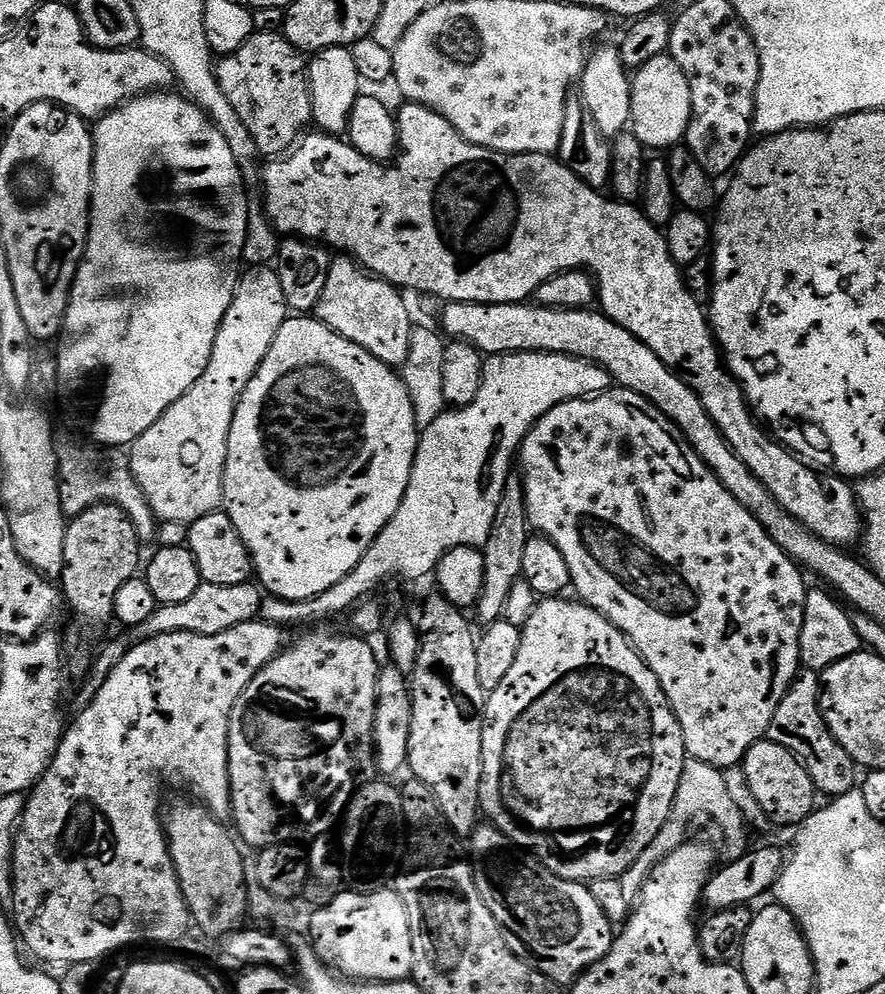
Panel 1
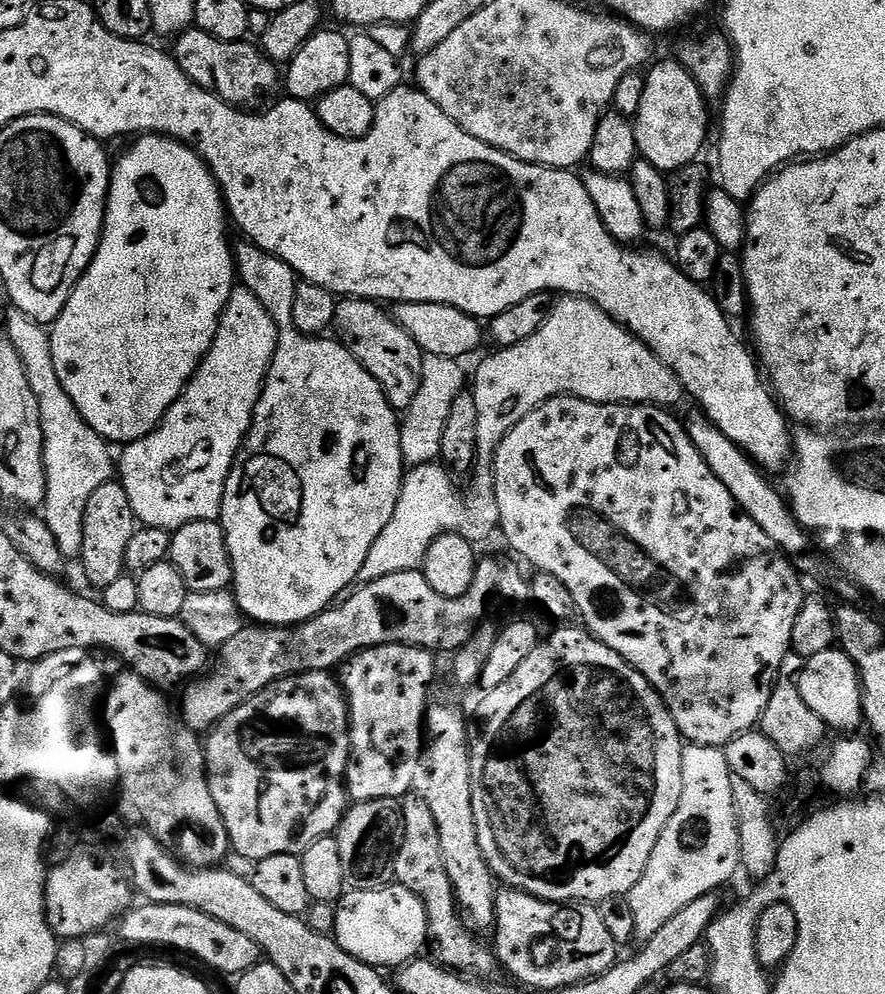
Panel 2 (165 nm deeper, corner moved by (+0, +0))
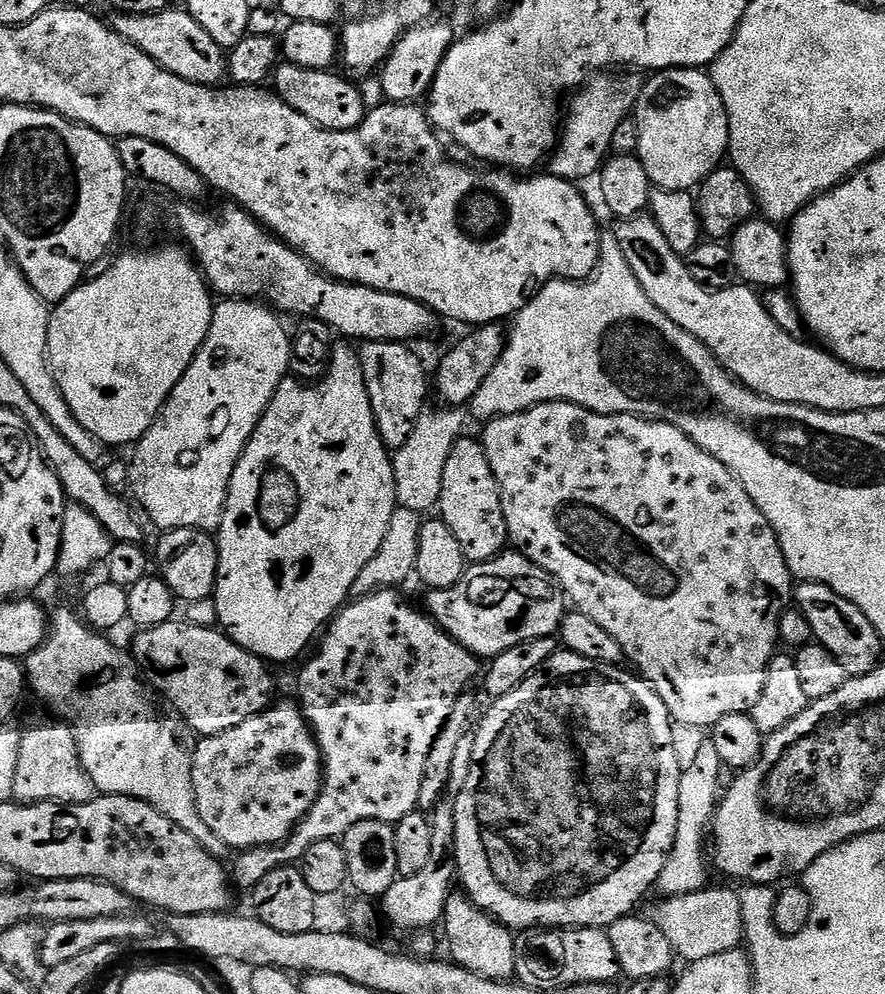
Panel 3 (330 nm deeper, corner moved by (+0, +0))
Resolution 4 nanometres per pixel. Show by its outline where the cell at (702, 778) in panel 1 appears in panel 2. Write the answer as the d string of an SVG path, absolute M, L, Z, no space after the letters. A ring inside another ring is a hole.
M687 743L682 754L682 793L678 800L678 809L663 828L650 854L642 878L628 891L627 899L634 915L635 934L633 939L640 944L649 941L662 930L666 923L674 918L678 911L694 902L695 898L707 893L719 891L720 886L730 881L741 869L740 832L737 810L732 794L732 772L723 749L698 746Z

